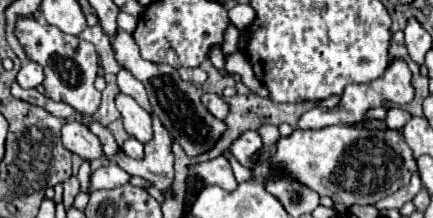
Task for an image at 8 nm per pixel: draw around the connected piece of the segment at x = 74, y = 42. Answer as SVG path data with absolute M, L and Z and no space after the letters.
M36 17L20 19L16 25L16 35L18 35L20 43L24 45L28 57L44 67L46 79L42 85L46 89L44 95L48 99L68 103L80 115L86 115L86 117L90 117L98 111L100 91L96 91L96 87L94 87L94 79L96 79L96 71L98 71L98 55L96 55L96 49L92 43L88 43L80 37L74 37L74 35L66 35L58 27L42 25L40 19L36 19Z

